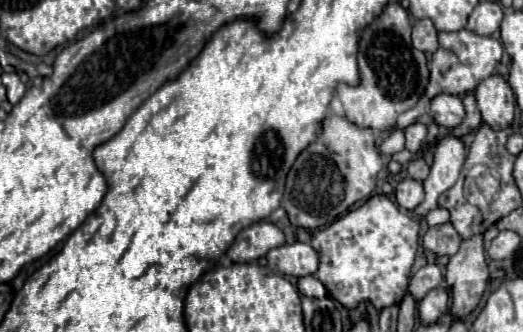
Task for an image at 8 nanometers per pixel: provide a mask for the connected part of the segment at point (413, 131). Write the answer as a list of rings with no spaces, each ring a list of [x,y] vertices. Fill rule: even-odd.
[[[416,121],[416,123],[412,123],[404,133],[406,133],[406,149],[408,149],[410,153],[422,151],[424,141],[426,141],[426,133],[428,133],[426,125],[422,125],[422,123]]]

